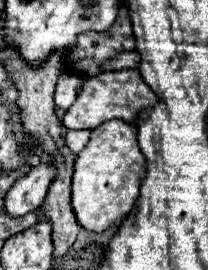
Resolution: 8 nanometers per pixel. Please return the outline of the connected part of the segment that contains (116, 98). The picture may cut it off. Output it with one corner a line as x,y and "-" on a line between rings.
136,68
110,70
110,72
102,72
98,76
92,76
84,82
76,102
64,114
64,126
76,128
76,130
80,130
80,128
94,130
96,126
100,126
102,122
112,120
112,118
122,118
126,122
132,122
140,116
142,110
156,106
156,104
158,104
158,96
152,92
152,88
148,88
148,84
142,80
142,76

